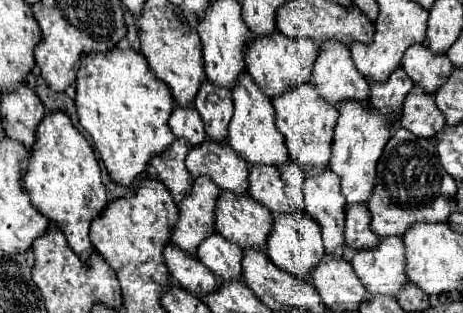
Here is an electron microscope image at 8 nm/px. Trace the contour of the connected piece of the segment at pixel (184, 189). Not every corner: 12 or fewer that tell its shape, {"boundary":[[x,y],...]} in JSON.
{"boundary":[[176,140],[152,160],[156,178],[172,196],[188,196],[194,184],[184,166],[186,142]]}

